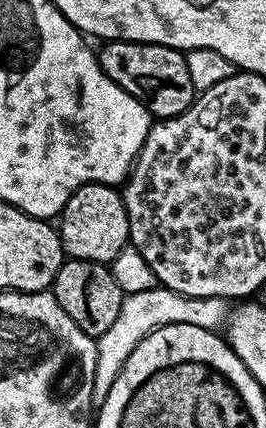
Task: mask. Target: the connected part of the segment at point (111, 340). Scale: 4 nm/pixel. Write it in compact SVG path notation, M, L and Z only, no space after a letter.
M160 284L147 292L125 295L115 324L111 324L111 328L107 328L107 332L103 332L101 337L96 339L97 359L95 360L95 380L93 381L94 403L100 404L107 396L107 392L111 392L111 384L115 384L115 376L119 376L127 356L139 344L139 340L143 340L151 332L155 332L167 324L195 324L195 328L216 331L226 321L226 318L227 302L223 298L183 296L174 290L165 289Z

